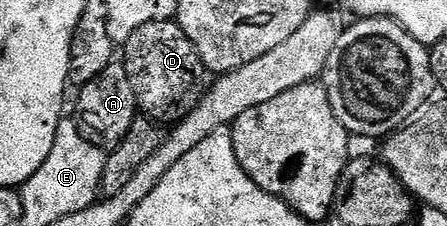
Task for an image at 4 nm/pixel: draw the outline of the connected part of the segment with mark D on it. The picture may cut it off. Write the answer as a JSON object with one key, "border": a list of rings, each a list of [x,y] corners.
{"border":[[[177,21],[144,24],[125,43],[124,50],[124,65],[135,81],[141,111],[157,121],[179,122],[196,109],[208,89],[208,71]]]}

